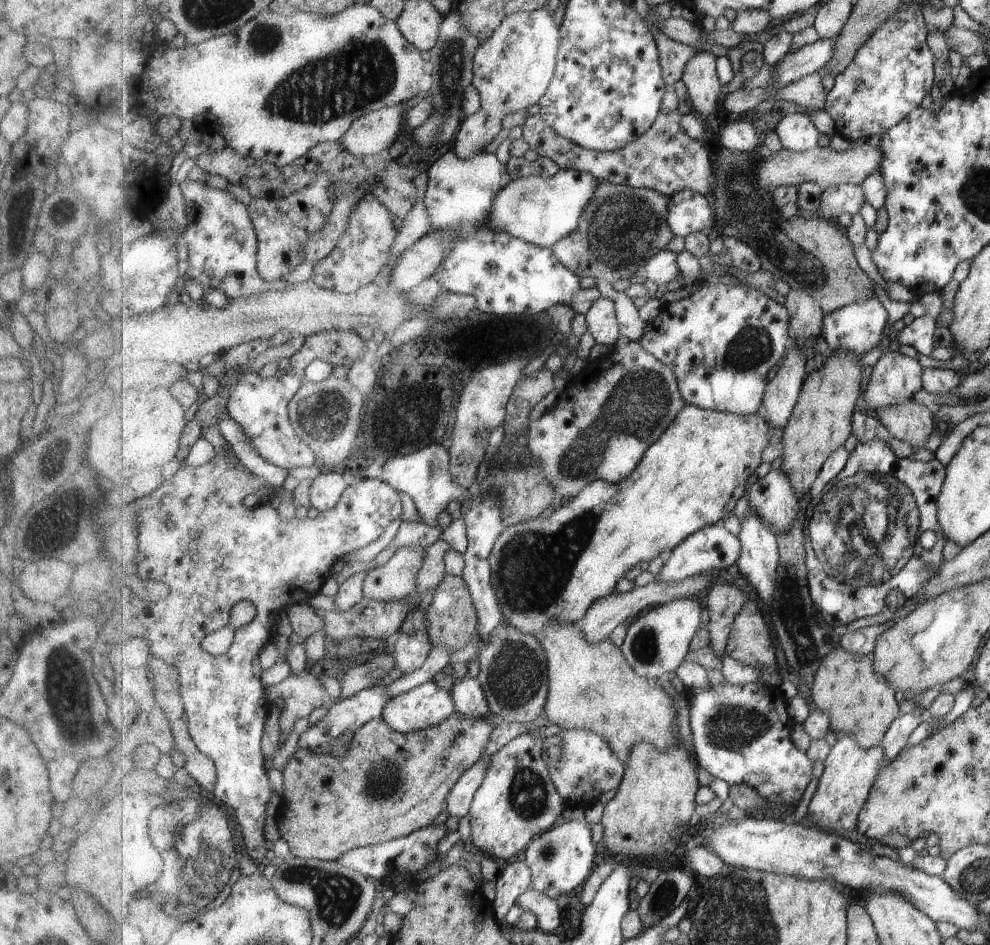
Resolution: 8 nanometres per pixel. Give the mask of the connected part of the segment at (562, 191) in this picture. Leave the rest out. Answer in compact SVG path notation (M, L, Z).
M558 169L552 178L522 177L498 193L490 227L541 246L553 247L579 231L584 213L597 193L600 181L593 174L574 169Z

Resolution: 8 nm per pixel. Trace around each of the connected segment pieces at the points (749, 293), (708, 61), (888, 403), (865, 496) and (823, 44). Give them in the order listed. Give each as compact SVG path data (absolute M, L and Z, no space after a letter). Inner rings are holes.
M701 284L701 289L691 296L678 301L663 305L661 312L656 319L646 324L646 334L641 338L640 344L647 350L647 353L653 354L659 361L674 370L678 378L678 384L683 399L688 405L699 406L700 408L710 409L713 411L731 412L739 415L755 415L762 410L763 400L767 389L767 376L773 366L777 366L783 358L786 358L791 344L790 339L790 310L784 306L782 299L772 300L763 294L762 291L746 284L729 286L729 284Z
M700 51L686 65L682 81L686 86L693 111L707 118L716 116L723 103L722 82L718 76L718 58Z
M886 351L876 362L875 366L868 371L865 386L865 400L869 406L869 412L877 412L914 399L914 397L923 390L923 365L919 364L918 358L909 358L903 356L901 352Z
M874 439L873 441L863 443L860 442L860 444L851 451L851 455L849 458L849 461L847 462L846 468L825 486L823 490L815 491L814 496L811 499L811 502L807 505L807 510L805 510L805 516L807 516L807 522L805 522L805 566L807 566L807 582L809 582L809 596L811 596L811 600L816 602L817 608L819 608L821 615L822 615L822 621L826 622L830 626L837 626L837 625L846 625L851 624L853 620L859 620L859 618L863 618L866 616L873 616L875 614L879 614L883 608L888 608L886 605L886 599L887 596L892 591L900 591L905 594L905 597L907 599L913 599L914 597L917 597L917 594L936 576L936 570L940 570L944 563L946 562L945 556L944 556L944 547L947 545L948 539L946 536L946 533L943 531L943 528L941 527L941 524L939 523L939 510L938 510L938 499L939 496L942 495L942 489L944 484L946 483L946 466L943 465L940 461L937 461L936 459L929 461L929 462L920 462L917 460L913 460L913 458L900 458L894 451L893 448L883 440ZM925 531L934 531L939 538L939 542L937 542L937 545L932 550L926 550L925 548L922 548L920 544L918 543L918 540L920 538L920 534L923 534Z
M838 37L833 39L821 38L814 44L805 46L802 50L791 52L779 65L774 73L778 82L773 86L775 89L792 84L803 76L824 72L835 56Z

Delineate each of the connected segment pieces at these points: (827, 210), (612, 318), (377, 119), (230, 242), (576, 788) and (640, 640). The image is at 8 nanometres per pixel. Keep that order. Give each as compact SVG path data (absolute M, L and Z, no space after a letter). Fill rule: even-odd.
M841 184L824 190L820 212L828 220L838 220L843 212L859 213L867 202L862 185Z
M603 294L592 304L586 313L589 333L596 343L613 346L621 329L616 314L615 302Z
M401 106L384 107L359 118L339 141L355 157L373 157L399 138L405 123Z
M197 182L189 184L187 198L188 211L190 212L189 226L185 228L185 240L190 254L191 267L188 269L190 279L203 284L207 289L221 290L230 300L249 297L253 294L265 293L268 291L284 291L287 283L264 280L258 272L258 237L250 218L249 206L241 204L235 196L222 189L217 189L207 184L201 184L197 190Z
M561 729L557 735L544 740L544 751L553 745L561 748L561 758L549 759L547 752L544 752L544 757L550 769L551 779L559 795L566 801L566 808L585 809L597 802L603 792L615 790L621 785L626 764L618 758L605 736L588 729Z
M696 597L678 599L671 603L652 607L634 620L628 628L628 636L621 646L627 661L640 676L655 679L669 672L676 672L682 665L695 634L703 627L703 604Z

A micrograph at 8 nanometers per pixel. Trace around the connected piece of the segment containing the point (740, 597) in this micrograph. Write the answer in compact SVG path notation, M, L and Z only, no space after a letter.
M714 584L706 599L705 607L710 615L707 625L710 646L722 658L726 654L733 624L747 602L747 594L737 586Z

